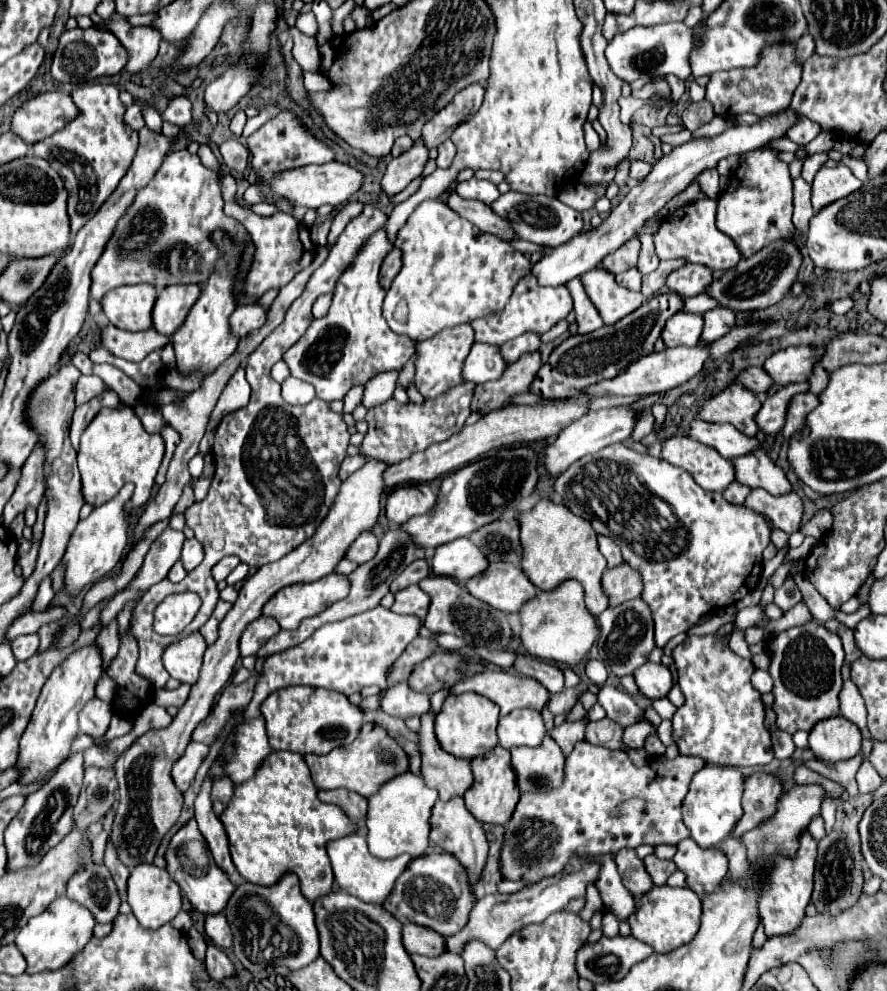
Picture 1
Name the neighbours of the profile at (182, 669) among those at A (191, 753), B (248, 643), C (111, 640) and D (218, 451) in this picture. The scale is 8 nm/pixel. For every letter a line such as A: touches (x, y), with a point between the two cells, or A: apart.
A: apart
B: apart
C: apart
D: touches (171, 644)

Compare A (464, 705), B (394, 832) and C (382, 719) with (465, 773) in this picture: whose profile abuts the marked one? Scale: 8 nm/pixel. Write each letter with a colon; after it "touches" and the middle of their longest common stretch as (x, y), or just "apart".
A: touches (441, 746)
B: touches (430, 786)
C: touches (420, 751)

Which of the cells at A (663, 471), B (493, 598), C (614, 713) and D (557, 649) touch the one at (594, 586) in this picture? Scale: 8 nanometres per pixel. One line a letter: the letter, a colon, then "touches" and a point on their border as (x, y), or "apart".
A: touches (578, 516)
B: touches (529, 578)
C: apart
D: touches (583, 590)

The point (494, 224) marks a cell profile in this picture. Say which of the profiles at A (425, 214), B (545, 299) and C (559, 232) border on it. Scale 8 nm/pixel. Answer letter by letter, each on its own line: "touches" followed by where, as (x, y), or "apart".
A: touches (473, 223)
B: apart
C: touches (504, 220)

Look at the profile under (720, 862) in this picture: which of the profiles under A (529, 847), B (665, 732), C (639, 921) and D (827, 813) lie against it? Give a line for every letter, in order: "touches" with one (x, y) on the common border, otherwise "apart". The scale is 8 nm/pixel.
A: touches (682, 840)
B: apart
C: touches (694, 892)
D: apart

